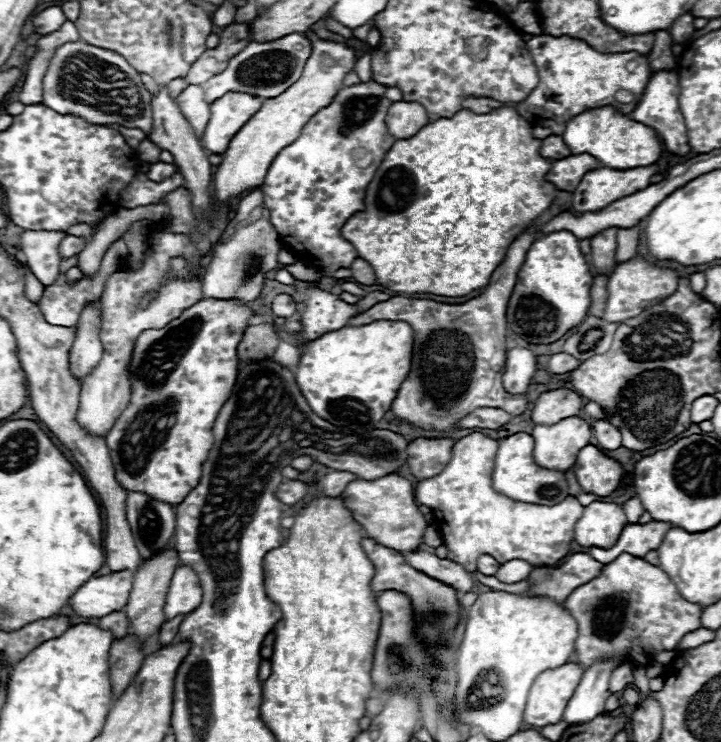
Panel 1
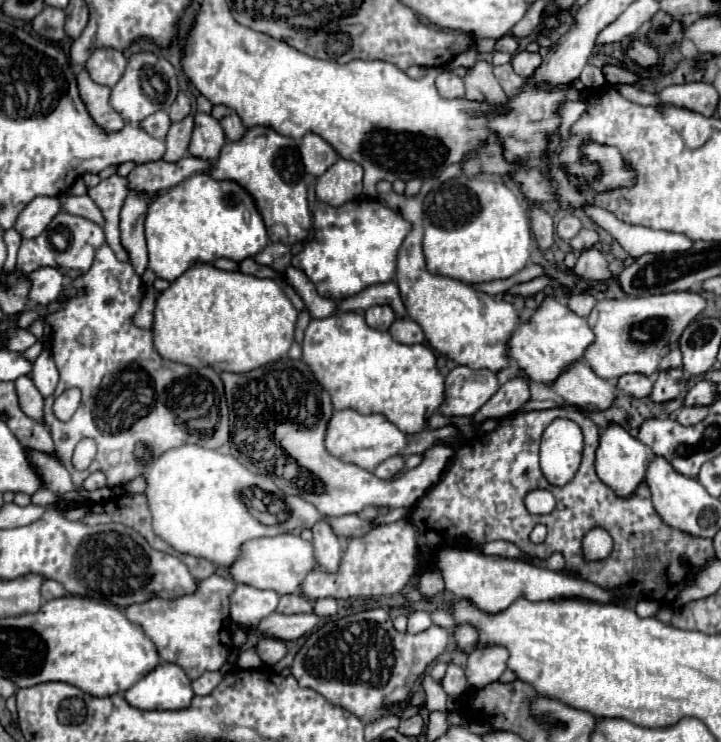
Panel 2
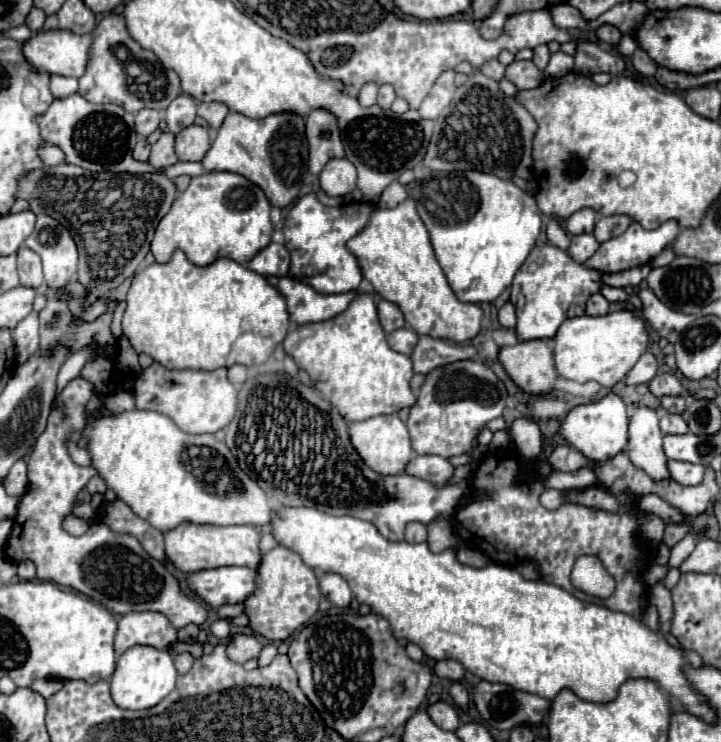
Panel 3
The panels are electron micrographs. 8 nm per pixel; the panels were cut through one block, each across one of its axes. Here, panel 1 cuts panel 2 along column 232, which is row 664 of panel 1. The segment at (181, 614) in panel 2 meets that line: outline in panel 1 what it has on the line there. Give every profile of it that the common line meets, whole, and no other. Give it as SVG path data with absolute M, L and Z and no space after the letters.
M622 554L606 564L598 578L578 586L564 602L578 624L576 656L582 668L588 668L600 658L624 656L630 662L648 664L662 650L674 650L684 634L700 628L704 608L684 600L660 568L642 558Z

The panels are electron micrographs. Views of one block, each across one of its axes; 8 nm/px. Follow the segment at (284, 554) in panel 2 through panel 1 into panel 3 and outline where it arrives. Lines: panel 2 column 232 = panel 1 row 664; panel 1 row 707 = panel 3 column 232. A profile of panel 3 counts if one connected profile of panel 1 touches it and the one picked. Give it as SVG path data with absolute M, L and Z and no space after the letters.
M184 522L166 532L166 554L170 554L170 562L186 574L220 566L246 566L256 570L262 562L260 532L254 526L194 526Z

